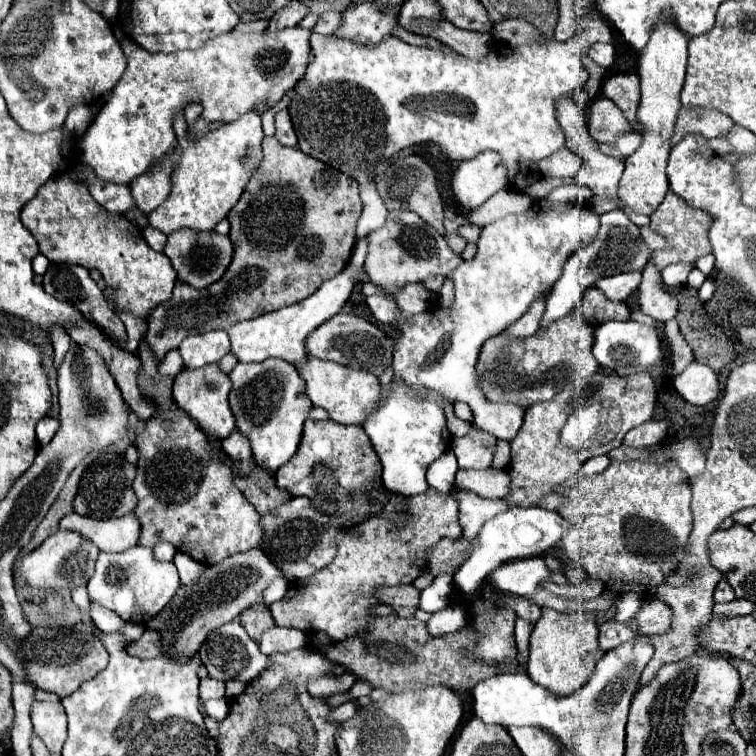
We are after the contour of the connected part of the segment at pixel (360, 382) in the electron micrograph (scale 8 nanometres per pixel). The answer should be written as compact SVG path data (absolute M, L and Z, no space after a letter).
M310 357L308 363L300 369L300 377L306 381L306 393L312 405L326 409L332 421L342 425L360 425L374 409L374 403L380 397L378 377L366 371L354 371L334 361L322 361L322 359Z

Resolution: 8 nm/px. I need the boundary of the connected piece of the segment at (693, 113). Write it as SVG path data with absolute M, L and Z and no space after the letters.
M684 107L680 109L680 115L677 116L676 125L674 125L674 135L671 138L671 147L679 143L688 133L702 135L706 139L714 137L724 137L734 121L720 113L718 109L702 109L702 107Z

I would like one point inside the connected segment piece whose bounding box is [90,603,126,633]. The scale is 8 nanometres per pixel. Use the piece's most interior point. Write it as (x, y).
(104, 619)

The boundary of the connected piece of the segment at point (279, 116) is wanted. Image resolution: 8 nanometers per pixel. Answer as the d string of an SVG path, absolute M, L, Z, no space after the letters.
M280 109L274 117L274 123L276 123L276 139L282 143L282 145L288 145L288 147L298 147L298 139L296 139L296 133L292 129L292 121L290 121L290 115L286 109Z

